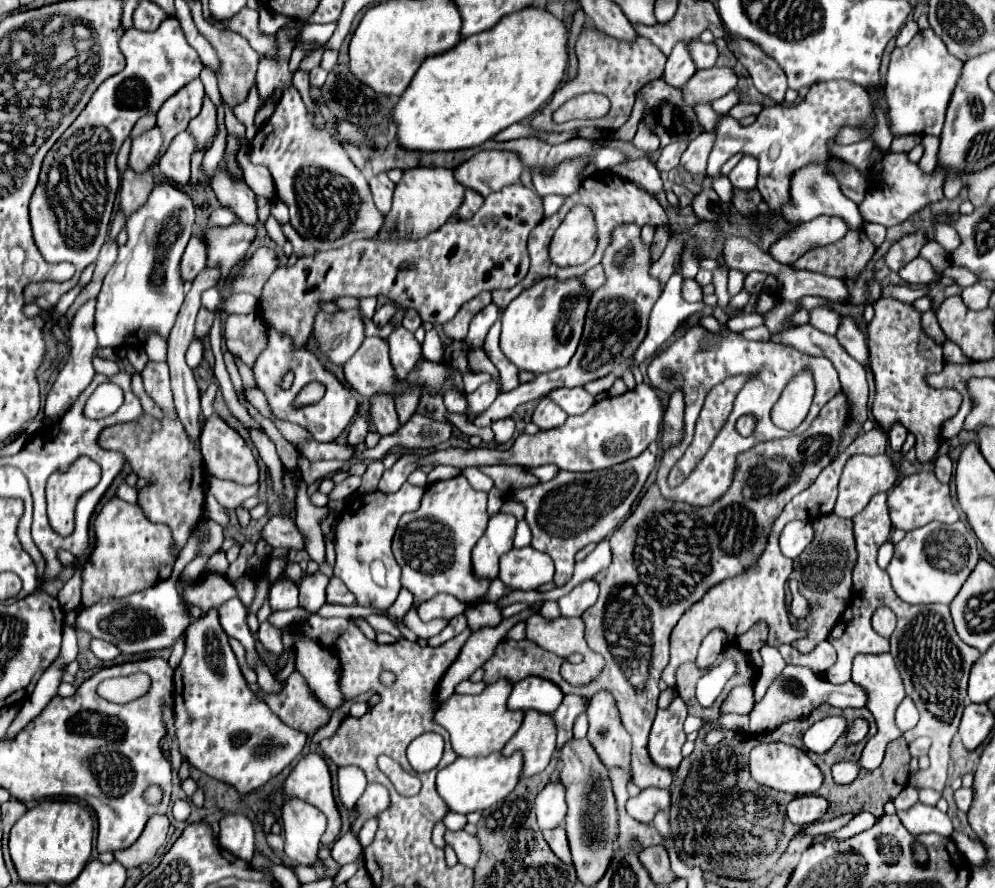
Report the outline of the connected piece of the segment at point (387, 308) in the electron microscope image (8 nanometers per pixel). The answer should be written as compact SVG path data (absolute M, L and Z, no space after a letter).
M386 303L386 305L382 305L382 307L374 313L372 319L374 319L374 323L378 323L378 325L382 327L382 325L386 325L386 323L396 315L396 311L398 311L398 307L396 307L394 303Z

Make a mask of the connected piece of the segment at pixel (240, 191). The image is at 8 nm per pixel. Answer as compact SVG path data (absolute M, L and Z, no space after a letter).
M228 133L228 137L226 137L226 151L224 151L226 169L216 167L216 171L208 179L208 185L216 193L218 201L224 207L230 207L240 217L240 221L256 225L258 213L256 213L254 191L250 191L250 187L242 179L240 165L236 161L238 149L240 149L240 139L236 135Z

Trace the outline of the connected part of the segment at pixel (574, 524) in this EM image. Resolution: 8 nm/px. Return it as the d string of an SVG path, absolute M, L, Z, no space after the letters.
M652 443L642 455L628 459L626 463L614 465L604 471L572 473L558 471L554 479L532 487L514 489L508 499L518 501L526 507L526 523L532 531L532 547L548 553L556 565L554 581L558 587L570 581L574 573L574 555L588 543L598 543L608 537L630 513L634 499L640 495L650 471L656 465L658 445Z

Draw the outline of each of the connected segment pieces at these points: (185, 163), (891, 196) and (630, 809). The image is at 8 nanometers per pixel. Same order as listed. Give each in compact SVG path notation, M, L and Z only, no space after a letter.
M188 131L180 133L158 163L158 171L162 173L162 177L180 187L186 185L190 181L190 155L194 153L194 149L196 139Z
M904 153L884 155L880 171L880 187L876 183L872 191L868 191L866 199L858 205L858 211L866 223L880 223L884 227L892 227L906 221L910 215L918 213L926 205L942 201L942 183L944 175L940 171L924 175L916 163L908 163L908 157Z
M642 789L626 801L626 813L640 823L652 823L660 809L668 811L668 789Z

